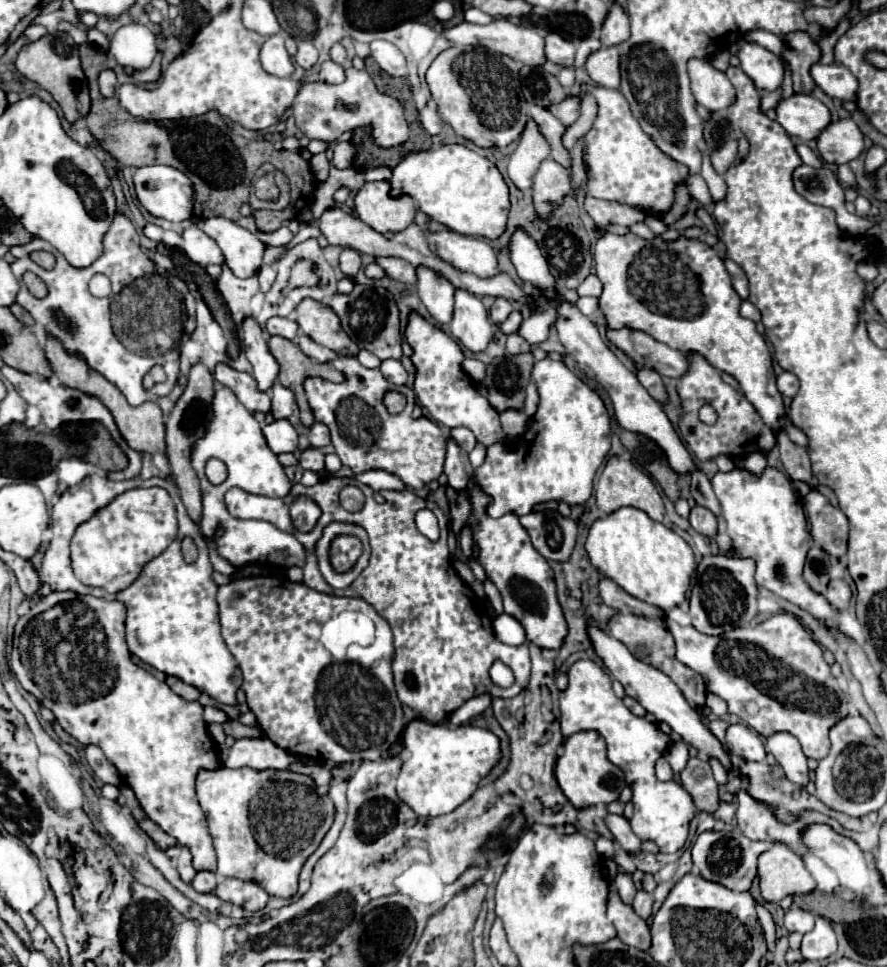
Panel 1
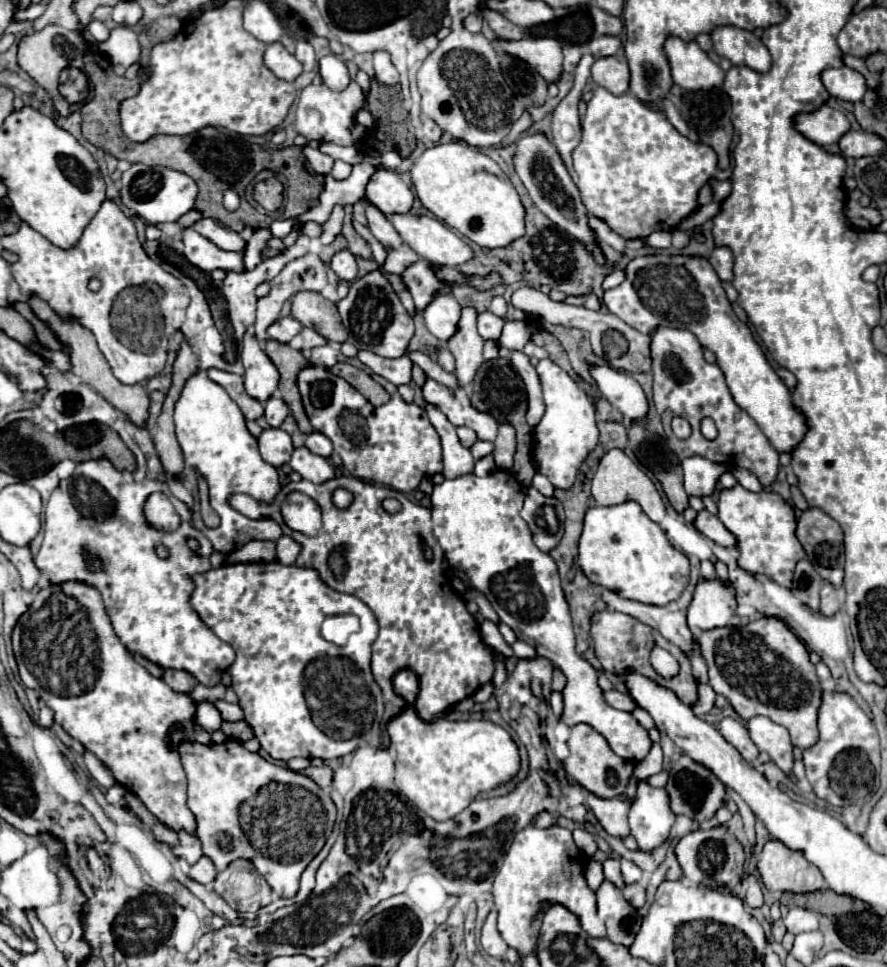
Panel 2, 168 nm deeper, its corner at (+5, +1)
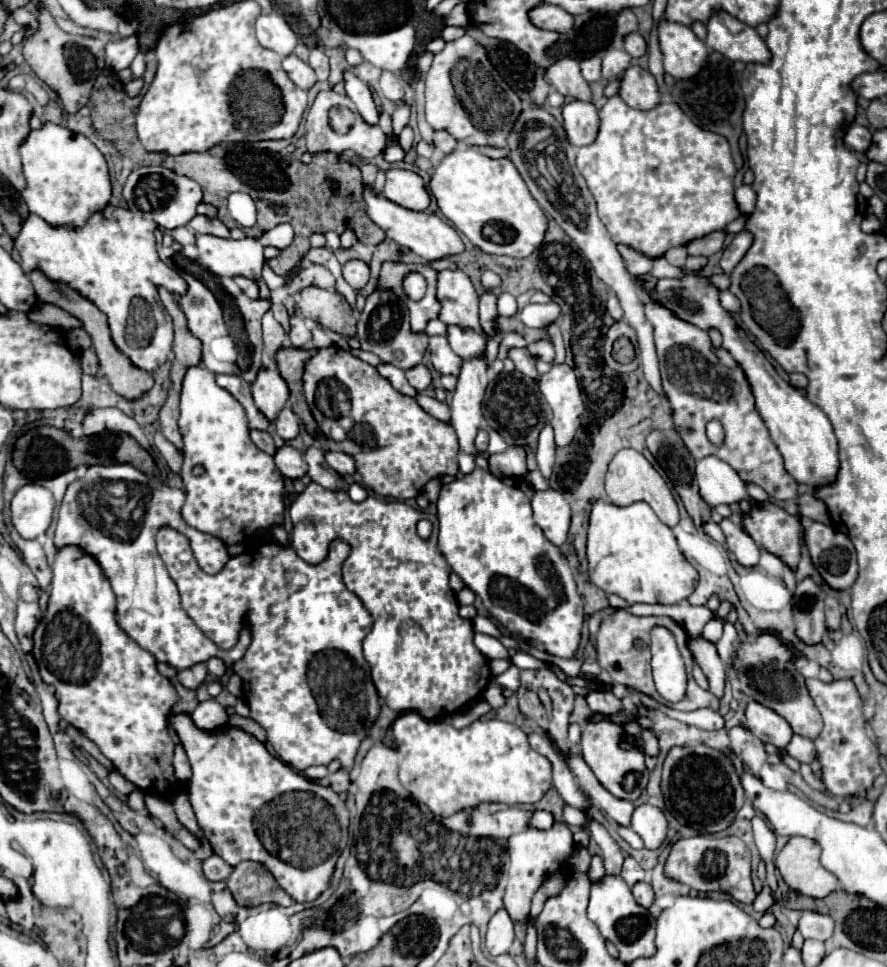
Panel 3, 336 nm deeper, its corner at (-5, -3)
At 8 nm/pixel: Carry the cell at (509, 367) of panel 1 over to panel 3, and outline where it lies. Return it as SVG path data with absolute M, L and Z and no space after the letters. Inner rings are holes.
M520 371L512 373L500 373L488 387L484 403L482 403L482 415L488 421L488 425L502 435L502 439L512 447L520 445L526 451L528 457L528 471L534 471L536 465L536 445L538 435L544 425L552 421L552 409L544 401L536 379L530 379L522 375Z

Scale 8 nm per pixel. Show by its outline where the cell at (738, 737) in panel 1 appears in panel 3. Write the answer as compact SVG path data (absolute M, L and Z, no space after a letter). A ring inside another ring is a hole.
M732 727L728 731L728 737L734 755L738 755L750 771L758 773L766 763L766 751L762 741L758 737L752 737L752 733L748 733L748 729L742 727Z

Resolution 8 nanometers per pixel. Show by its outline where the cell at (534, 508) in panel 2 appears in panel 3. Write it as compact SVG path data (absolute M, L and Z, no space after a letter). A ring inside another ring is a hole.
M554 489L536 491L532 499L534 519L544 531L546 539L554 545L562 545L570 527L570 505L568 501Z

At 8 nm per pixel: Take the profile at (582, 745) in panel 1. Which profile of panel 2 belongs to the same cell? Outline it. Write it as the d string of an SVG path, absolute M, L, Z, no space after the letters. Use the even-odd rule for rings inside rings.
M574 725L570 729L568 747L570 747L570 755L562 763L568 783L580 785L586 791L590 791L590 793L594 793L596 797L602 797L602 799L614 799L614 797L618 797L618 795L622 795L626 791L626 785L630 781L634 763L614 755L612 749L608 747L606 739L594 727L590 727L590 725Z

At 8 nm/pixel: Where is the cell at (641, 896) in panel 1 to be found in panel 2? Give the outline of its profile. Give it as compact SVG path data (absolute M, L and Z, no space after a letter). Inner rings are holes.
M632 883L632 885L626 885L624 887L624 897L626 901L634 907L634 909L640 909L644 903L646 903L646 891L640 883Z

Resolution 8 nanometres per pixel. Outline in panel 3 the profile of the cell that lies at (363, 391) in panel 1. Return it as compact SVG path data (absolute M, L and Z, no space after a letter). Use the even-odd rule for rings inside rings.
M340 347L320 349L306 363L304 397L330 449L354 457L364 487L376 495L398 501L412 499L430 479L458 473L454 427L428 415L414 397L398 393L390 381L380 377L376 367ZM334 425L346 431L346 439L340 443L330 439Z

